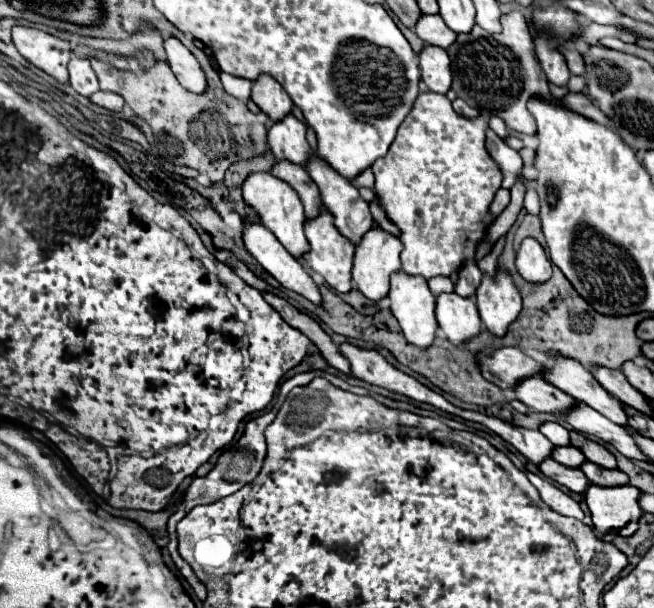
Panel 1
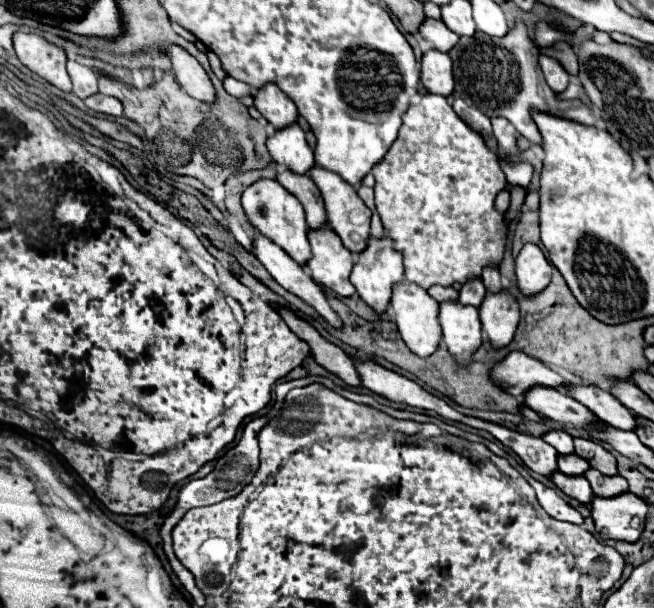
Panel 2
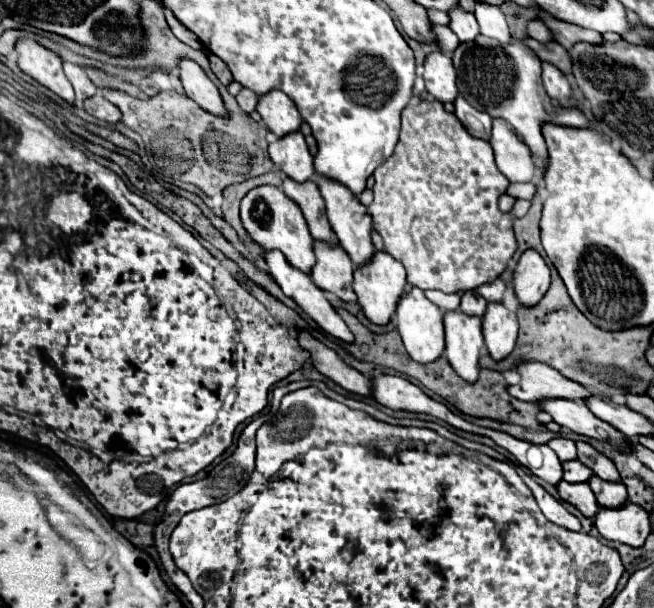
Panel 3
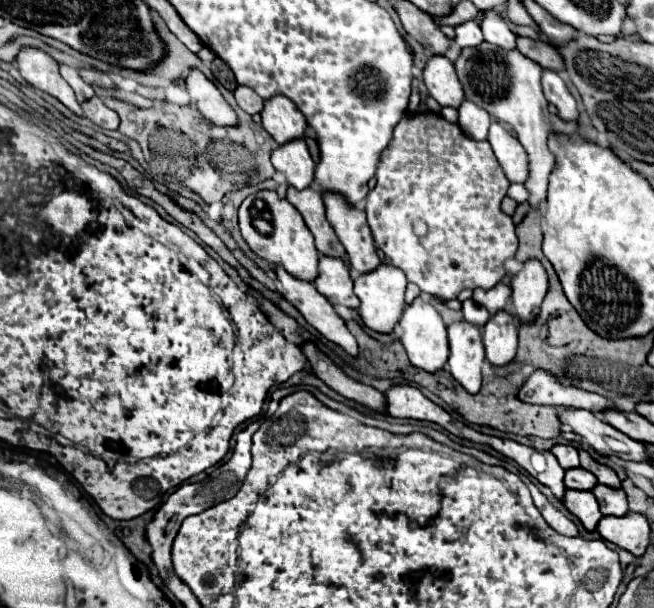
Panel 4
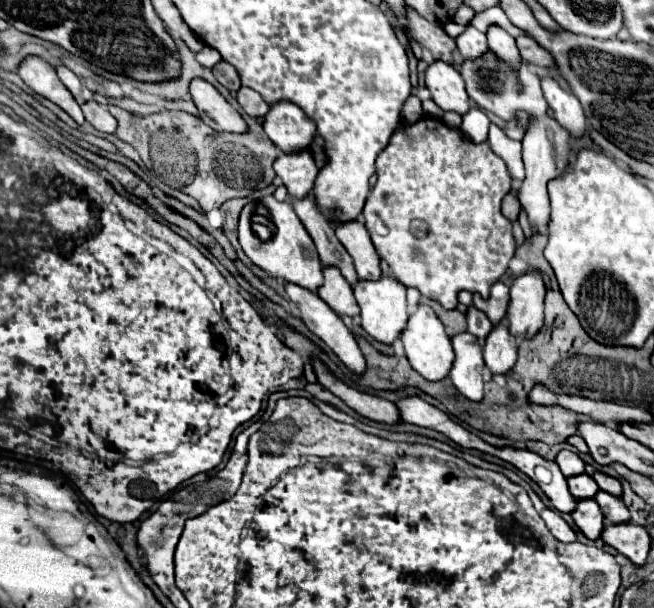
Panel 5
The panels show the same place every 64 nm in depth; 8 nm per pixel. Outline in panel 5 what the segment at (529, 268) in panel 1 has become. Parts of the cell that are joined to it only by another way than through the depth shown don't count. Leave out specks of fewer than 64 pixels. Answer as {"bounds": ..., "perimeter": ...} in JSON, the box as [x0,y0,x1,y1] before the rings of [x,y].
{"bounds":[506,272,544,338],"perimeter":[[[526,272],[514,280],[506,312],[512,336],[532,338],[544,326],[544,282],[538,272]]]}

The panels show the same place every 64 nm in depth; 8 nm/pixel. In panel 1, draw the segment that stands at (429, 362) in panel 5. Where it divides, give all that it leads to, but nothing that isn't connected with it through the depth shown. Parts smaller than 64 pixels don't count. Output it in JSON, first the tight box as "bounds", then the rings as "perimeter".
{"bounds":[390,272,436,350],"perimeter":[[[396,272],[390,280],[390,310],[394,314],[394,318],[400,322],[402,334],[404,338],[422,348],[428,350],[436,338],[436,318],[434,318],[434,308],[436,308],[436,298],[428,288],[428,282],[424,282],[422,276],[408,276],[406,272]]]}

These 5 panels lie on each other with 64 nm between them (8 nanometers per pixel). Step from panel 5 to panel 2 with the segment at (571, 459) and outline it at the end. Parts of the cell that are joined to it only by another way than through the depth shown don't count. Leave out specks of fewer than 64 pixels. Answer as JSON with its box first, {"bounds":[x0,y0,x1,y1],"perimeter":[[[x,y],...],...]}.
{"bounds":[544,432,574,454],"perimeter":[[[548,432],[544,434],[544,440],[554,446],[560,454],[572,454],[574,452],[574,444],[572,444],[572,436],[566,432]]]}

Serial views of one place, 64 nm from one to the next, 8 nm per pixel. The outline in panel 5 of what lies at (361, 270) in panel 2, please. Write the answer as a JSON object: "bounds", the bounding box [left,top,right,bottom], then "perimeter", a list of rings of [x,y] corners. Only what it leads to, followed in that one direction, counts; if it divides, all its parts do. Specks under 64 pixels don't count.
{"bounds":[354,276,408,344],"perimeter":[[[382,276],[376,282],[358,280],[354,284],[354,298],[360,306],[362,328],[382,344],[394,344],[394,340],[404,332],[404,322],[408,322],[408,308],[406,308],[406,288],[394,280],[394,276]]]}

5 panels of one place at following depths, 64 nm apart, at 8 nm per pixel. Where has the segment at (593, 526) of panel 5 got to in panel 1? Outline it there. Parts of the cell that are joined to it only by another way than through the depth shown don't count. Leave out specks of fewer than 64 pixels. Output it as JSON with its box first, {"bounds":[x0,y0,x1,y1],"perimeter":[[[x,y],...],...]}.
{"bounds":[540,458,590,496],"perimeter":[[[552,458],[544,460],[544,464],[540,464],[540,470],[544,476],[566,486],[570,492],[576,492],[582,496],[584,496],[584,488],[588,488],[588,484],[590,484],[588,478],[580,472],[580,468],[564,468],[562,464],[556,464],[556,460],[552,460]]]}

